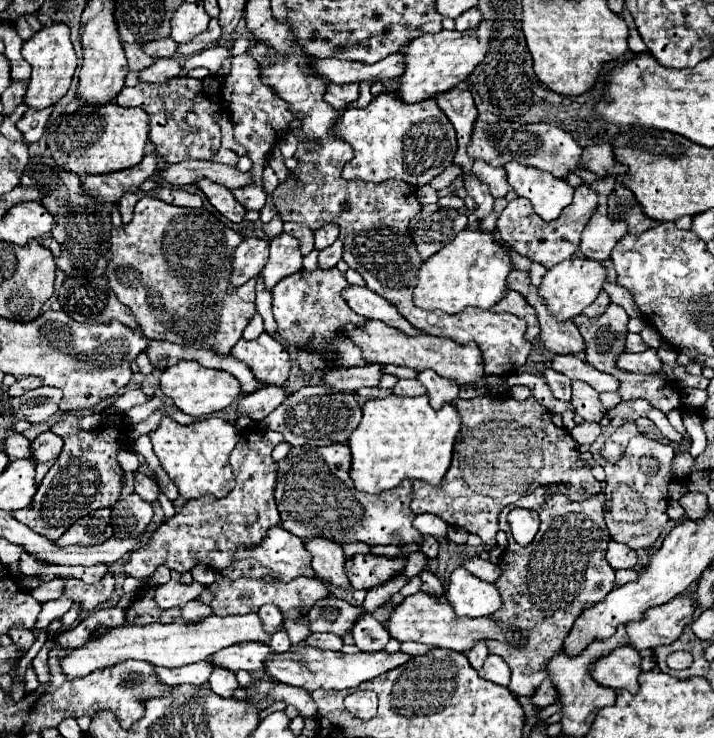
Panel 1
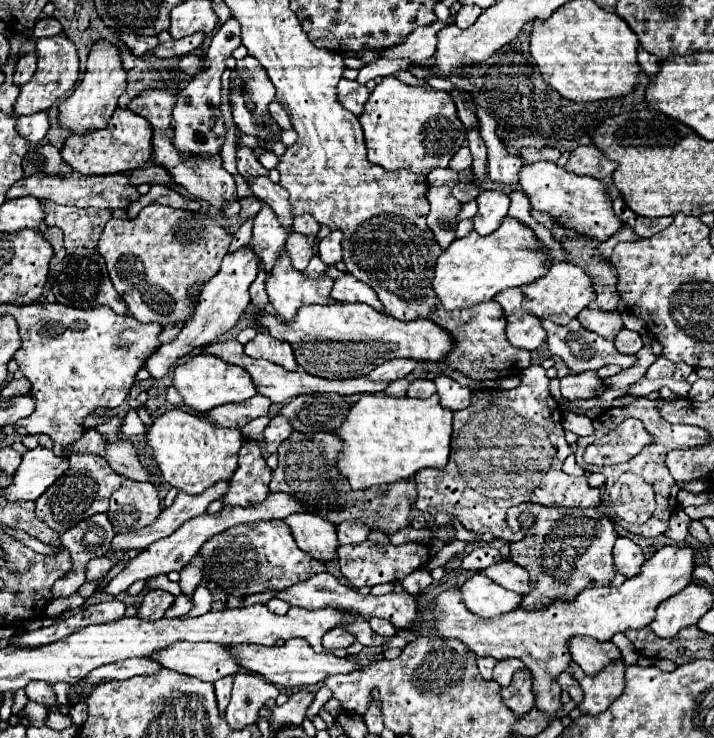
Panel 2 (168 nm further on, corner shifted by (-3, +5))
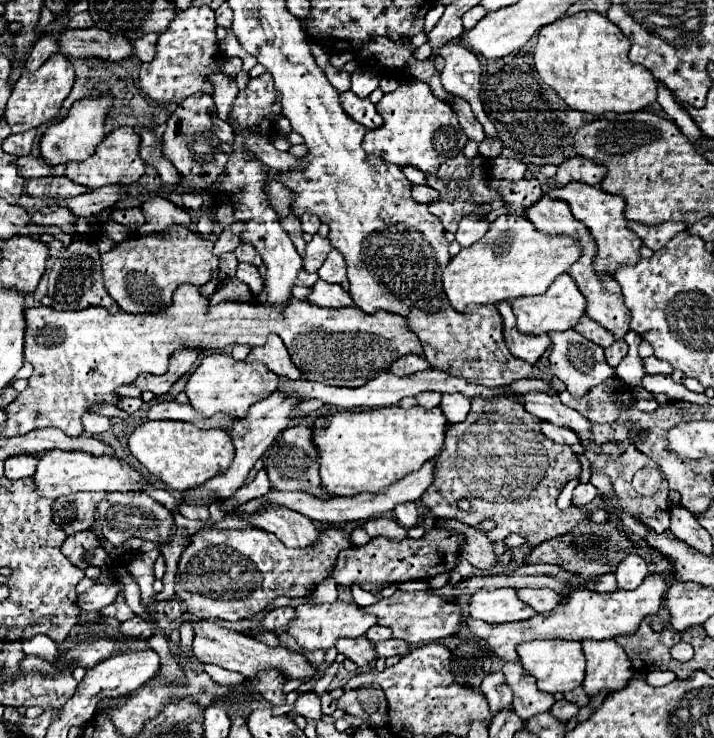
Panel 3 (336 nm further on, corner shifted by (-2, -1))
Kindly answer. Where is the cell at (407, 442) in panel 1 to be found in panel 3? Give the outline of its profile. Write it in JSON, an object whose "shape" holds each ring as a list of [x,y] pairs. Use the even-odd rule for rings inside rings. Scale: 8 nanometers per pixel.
{"shape":[[[388,406],[388,408],[374,408],[374,410],[342,410],[324,416],[320,424],[314,422],[312,428],[314,444],[322,450],[322,462],[320,462],[320,476],[322,486],[332,496],[356,496],[362,492],[380,492],[382,488],[390,486],[392,482],[404,478],[410,472],[420,470],[426,462],[440,456],[440,450],[444,448],[446,438],[446,418],[442,410],[436,408],[400,408],[400,406]]]}

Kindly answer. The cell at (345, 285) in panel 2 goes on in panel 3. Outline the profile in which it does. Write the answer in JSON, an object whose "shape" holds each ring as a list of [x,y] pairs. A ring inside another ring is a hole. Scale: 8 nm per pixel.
{"shape":[[[318,280],[312,286],[312,292],[310,292],[310,296],[306,300],[316,304],[316,306],[324,306],[324,308],[356,306],[356,302],[352,302],[352,296],[340,284],[328,284],[324,280]]]}

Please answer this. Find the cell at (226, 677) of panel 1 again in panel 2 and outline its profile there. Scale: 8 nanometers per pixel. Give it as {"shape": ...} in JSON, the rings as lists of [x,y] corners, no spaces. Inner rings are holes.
{"shape":[[[225,676],[223,680],[217,680],[215,686],[215,698],[217,698],[217,708],[221,712],[221,716],[225,714],[225,708],[229,704],[231,698],[231,684],[233,684],[233,676]]]}

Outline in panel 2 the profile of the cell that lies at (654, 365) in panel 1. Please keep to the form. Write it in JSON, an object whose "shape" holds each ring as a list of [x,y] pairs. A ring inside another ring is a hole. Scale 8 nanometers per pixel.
{"shape":[[[543,320],[543,328],[547,330],[547,344],[549,344],[551,354],[559,356],[569,366],[571,374],[581,374],[581,372],[587,372],[587,370],[599,370],[599,368],[609,366],[609,364],[617,364],[617,366],[623,366],[623,368],[631,368],[637,362],[635,356],[619,354],[615,350],[613,342],[603,340],[595,332],[585,330],[579,324],[579,320],[571,320],[567,326],[557,326],[557,324],[549,322],[549,320]]]}

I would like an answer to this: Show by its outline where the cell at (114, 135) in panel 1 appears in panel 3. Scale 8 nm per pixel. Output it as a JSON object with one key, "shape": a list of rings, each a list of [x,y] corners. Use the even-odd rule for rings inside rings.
{"shape":[[[120,126],[114,132],[110,132],[88,160],[66,164],[66,176],[72,182],[88,186],[92,190],[106,184],[134,184],[140,180],[142,174],[144,162],[140,160],[140,134],[130,126]]]}

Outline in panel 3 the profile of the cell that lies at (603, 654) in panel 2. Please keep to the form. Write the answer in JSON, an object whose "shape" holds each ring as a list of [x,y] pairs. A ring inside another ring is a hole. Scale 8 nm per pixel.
{"shape":[[[532,640],[518,644],[518,654],[524,666],[526,674],[536,676],[538,688],[550,694],[556,692],[570,692],[572,688],[580,686],[584,680],[584,668],[586,668],[586,658],[582,652],[582,644],[574,640]]]}

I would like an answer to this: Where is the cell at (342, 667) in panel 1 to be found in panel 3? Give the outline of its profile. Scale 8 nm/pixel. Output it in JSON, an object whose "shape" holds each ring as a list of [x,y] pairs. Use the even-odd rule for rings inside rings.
{"shape":[[[194,622],[194,656],[200,662],[206,664],[216,664],[224,670],[232,670],[232,672],[240,672],[244,678],[256,678],[262,672],[268,670],[280,670],[286,680],[310,680],[316,678],[316,666],[312,666],[308,662],[308,658],[304,658],[304,654],[288,650],[284,646],[278,648],[270,648],[266,644],[262,644],[258,638],[252,638],[248,634],[242,632],[234,632],[228,628],[220,628],[218,624],[208,624],[208,622]]]}

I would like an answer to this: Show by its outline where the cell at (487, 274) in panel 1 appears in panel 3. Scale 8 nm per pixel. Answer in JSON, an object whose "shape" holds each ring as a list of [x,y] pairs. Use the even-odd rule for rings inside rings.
{"shape":[[[506,214],[498,216],[486,236],[480,242],[474,242],[468,248],[462,248],[446,266],[442,274],[444,292],[448,296],[450,306],[456,312],[464,312],[468,304],[498,304],[502,300],[514,300],[520,296],[534,296],[544,294],[548,286],[554,282],[556,276],[568,272],[568,268],[580,258],[580,246],[570,236],[546,236],[538,232],[528,218],[520,214]]]}

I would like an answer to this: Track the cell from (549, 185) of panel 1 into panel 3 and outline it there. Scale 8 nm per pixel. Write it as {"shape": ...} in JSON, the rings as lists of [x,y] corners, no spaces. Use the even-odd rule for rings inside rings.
{"shape":[[[570,182],[568,186],[550,186],[548,192],[544,192],[548,198],[564,200],[572,208],[572,214],[576,220],[580,220],[594,236],[598,244],[598,252],[594,258],[594,268],[598,272],[614,272],[620,264],[636,264],[640,260],[640,246],[642,240],[632,232],[626,230],[626,218],[624,218],[624,198],[616,194],[608,194],[598,186],[584,186],[582,182]]]}

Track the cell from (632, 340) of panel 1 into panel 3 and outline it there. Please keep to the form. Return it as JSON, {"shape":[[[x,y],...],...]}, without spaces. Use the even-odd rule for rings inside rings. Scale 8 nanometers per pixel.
{"shape":[[[616,340],[616,342],[614,342],[612,346],[608,346],[604,352],[606,352],[606,362],[616,368],[616,366],[622,362],[622,358],[628,354],[628,344],[626,344],[624,340]]]}

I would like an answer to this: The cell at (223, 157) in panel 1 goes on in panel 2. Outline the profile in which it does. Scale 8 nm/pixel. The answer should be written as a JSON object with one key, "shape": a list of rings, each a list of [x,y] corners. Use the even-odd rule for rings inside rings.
{"shape":[[[241,146],[241,148],[237,150],[237,168],[239,168],[239,174],[241,174],[245,180],[249,180],[249,178],[253,178],[253,176],[269,176],[269,170],[259,164],[257,156],[255,156],[253,150],[247,148],[247,146]]]}

